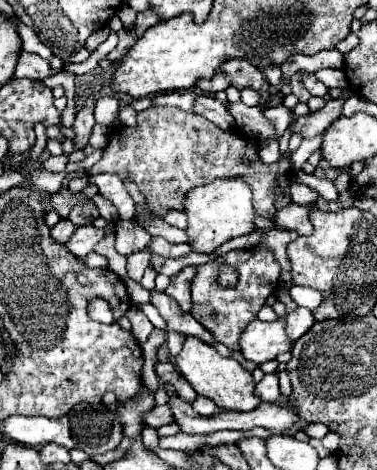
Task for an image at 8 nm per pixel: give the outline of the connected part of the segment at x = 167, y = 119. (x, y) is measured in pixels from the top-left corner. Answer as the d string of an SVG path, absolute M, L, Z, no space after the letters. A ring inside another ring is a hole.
M152 106L144 112L138 112L136 128L118 126L112 132L102 158L88 174L110 172L118 174L122 180L136 182L138 190L146 196L146 208L158 218L164 218L164 214L170 210L184 210L186 194L198 184L208 184L214 178L244 176L252 186L252 201L254 206L258 206L258 214L268 218L276 212L272 182L278 174L286 174L290 170L290 162L286 156L282 156L280 164L258 164L256 170L248 170L240 160L242 156L258 164L258 148L252 138L246 140L242 134L218 130L218 126L198 114L186 114L184 110L168 106Z

